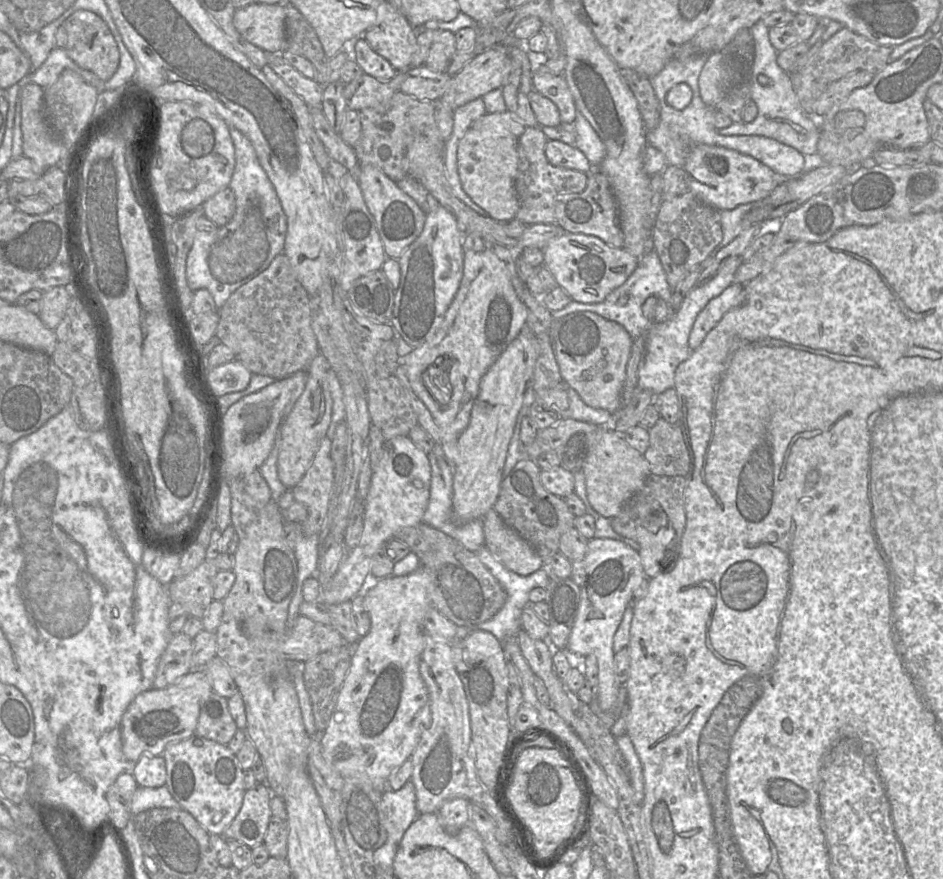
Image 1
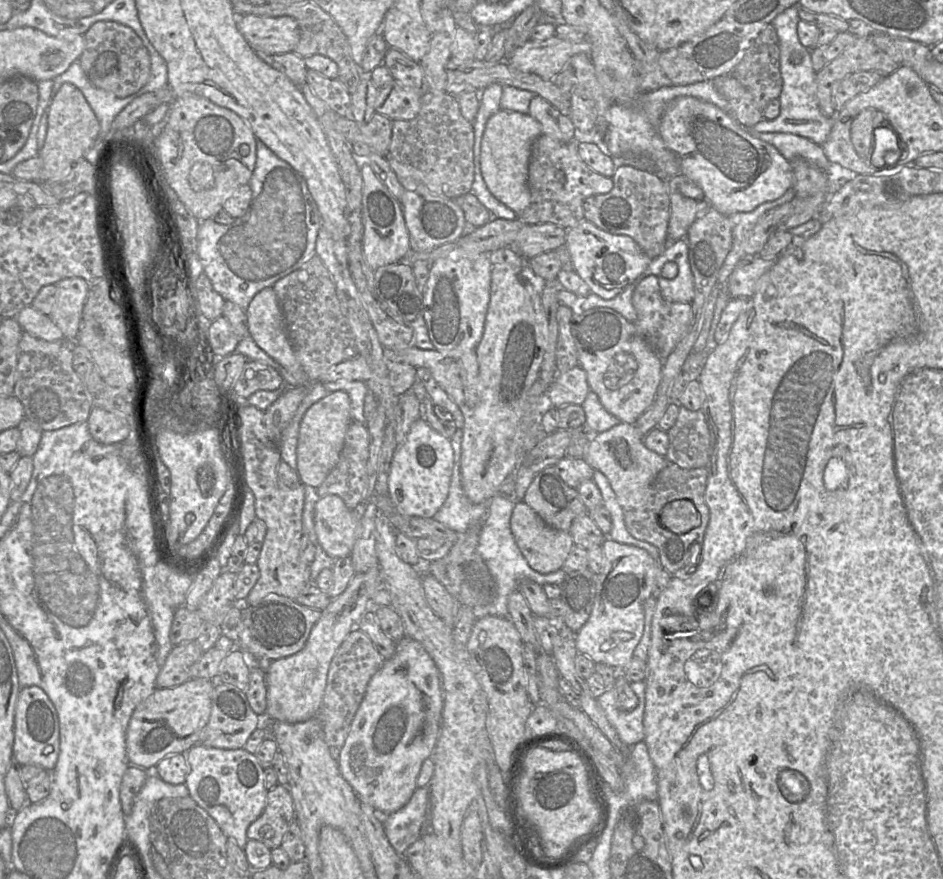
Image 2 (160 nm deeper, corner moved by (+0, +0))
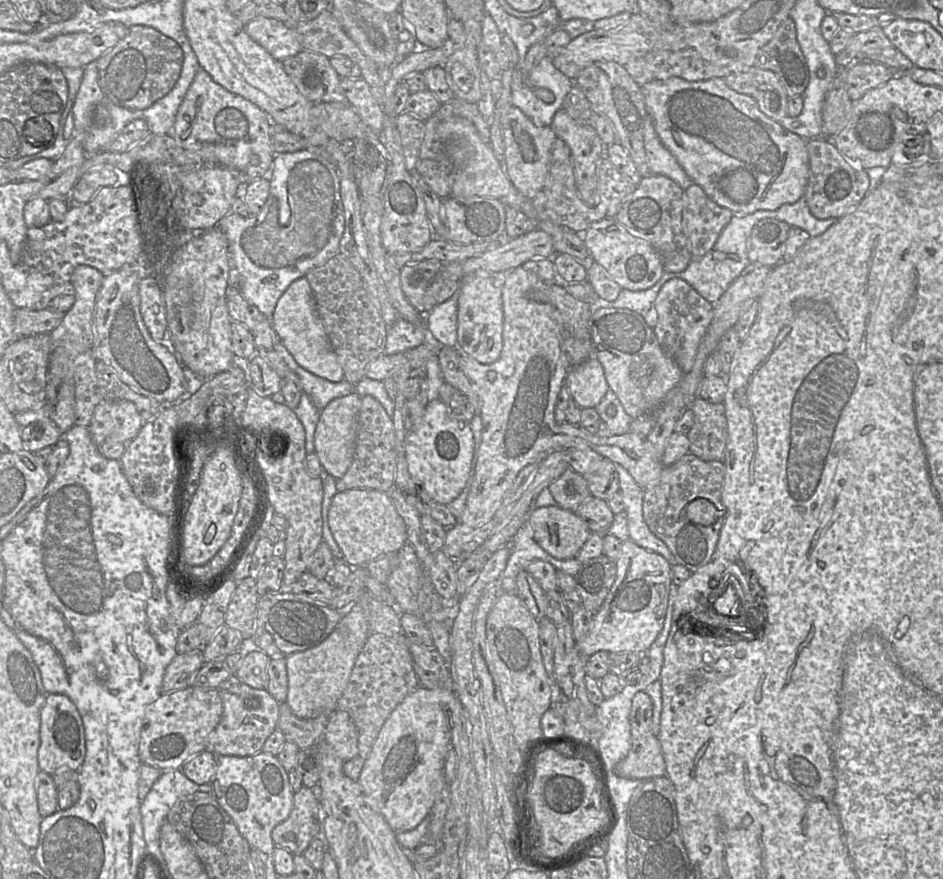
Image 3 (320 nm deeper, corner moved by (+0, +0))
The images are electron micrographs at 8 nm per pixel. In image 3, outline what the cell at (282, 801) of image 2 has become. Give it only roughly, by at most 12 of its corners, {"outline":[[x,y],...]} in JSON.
{"outline":[[321,789],[294,793],[289,817],[271,833],[277,847],[302,855],[321,833]]}

